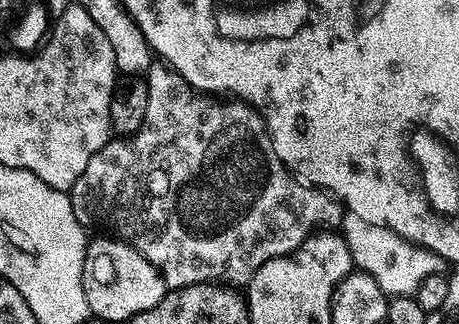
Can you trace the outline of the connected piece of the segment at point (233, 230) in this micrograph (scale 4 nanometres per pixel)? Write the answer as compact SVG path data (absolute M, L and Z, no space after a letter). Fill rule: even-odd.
M165 63L151 64L145 78L150 88L148 91L148 112L144 115L144 123L140 129L135 133L111 139L96 155L92 155L92 159L88 159L88 167L84 167L84 175L80 175L80 179L76 179L76 183L68 192L72 211L76 211L78 221L85 222L86 217L95 217L98 221L111 221L115 229L113 232L121 240L127 241L133 249L143 253L148 259L148 263L152 263L162 272L167 290L199 285L211 279L221 279L234 287L245 286L251 275L260 267L264 267L264 263L268 263L268 259L286 257L294 250L299 249L310 238L311 233L319 227L341 226L344 216L342 202L334 194L328 193L324 189L303 183L286 168L280 155L276 155L274 140L270 138L266 121L255 106L247 105L246 102L237 99L223 99L218 95L200 93L197 89L193 89L176 70L171 69Z

